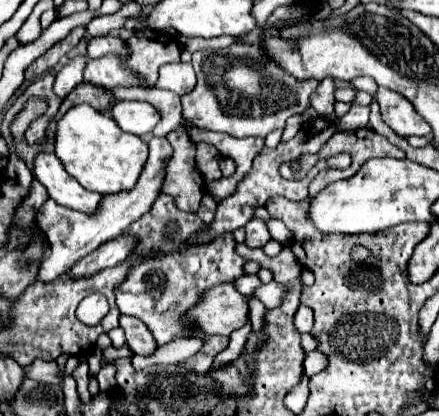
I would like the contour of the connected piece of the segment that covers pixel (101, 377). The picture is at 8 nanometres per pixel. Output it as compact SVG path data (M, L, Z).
M108 365L108 367L102 367L102 369L100 369L100 373L96 375L96 379L98 379L98 383L100 383L100 391L102 391L102 393L110 393L110 391L114 391L114 387L116 387L114 373L116 373L116 369L114 369L112 365Z

